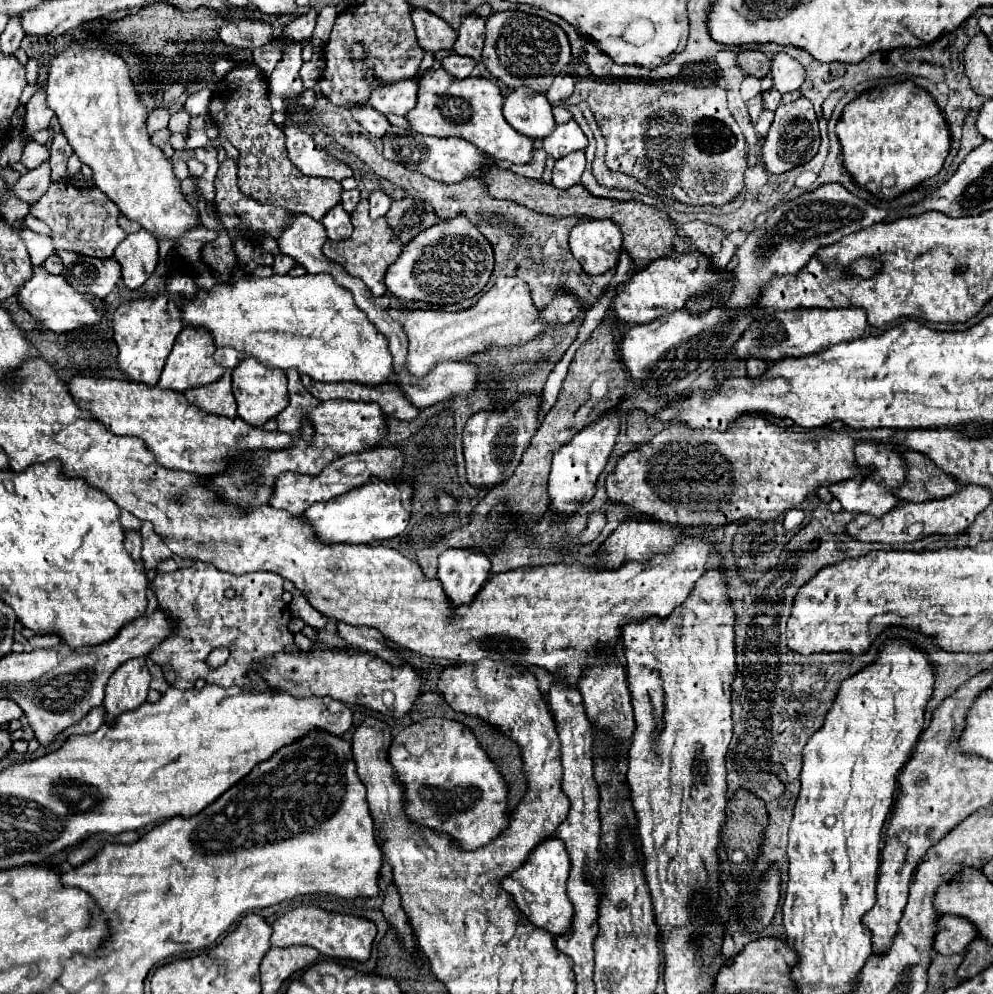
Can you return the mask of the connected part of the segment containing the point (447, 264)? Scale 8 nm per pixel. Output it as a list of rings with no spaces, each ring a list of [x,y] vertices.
[[[465,217],[439,221],[411,239],[385,273],[387,293],[401,301],[451,305],[477,295],[493,273],[493,249],[479,229]]]

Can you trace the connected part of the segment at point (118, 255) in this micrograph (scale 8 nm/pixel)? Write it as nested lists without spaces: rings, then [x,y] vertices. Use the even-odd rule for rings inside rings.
[[[137,231],[117,245],[113,259],[121,265],[121,279],[127,289],[139,289],[155,271],[159,261],[157,239],[149,231]]]

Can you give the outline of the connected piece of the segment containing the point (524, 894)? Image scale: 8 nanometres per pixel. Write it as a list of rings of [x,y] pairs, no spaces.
[[[553,837],[535,847],[529,859],[517,871],[513,871],[513,875],[501,881],[501,887],[513,895],[519,911],[523,911],[533,925],[559,937],[569,931],[573,921],[573,903],[567,897],[569,871],[571,871],[571,859],[567,857],[565,843]]]

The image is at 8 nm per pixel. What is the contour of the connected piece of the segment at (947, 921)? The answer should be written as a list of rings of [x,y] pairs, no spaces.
[[[945,915],[939,919],[935,951],[943,955],[963,953],[965,947],[975,937],[977,937],[977,931],[973,931],[973,923],[965,923],[965,919],[957,919],[957,915]]]

